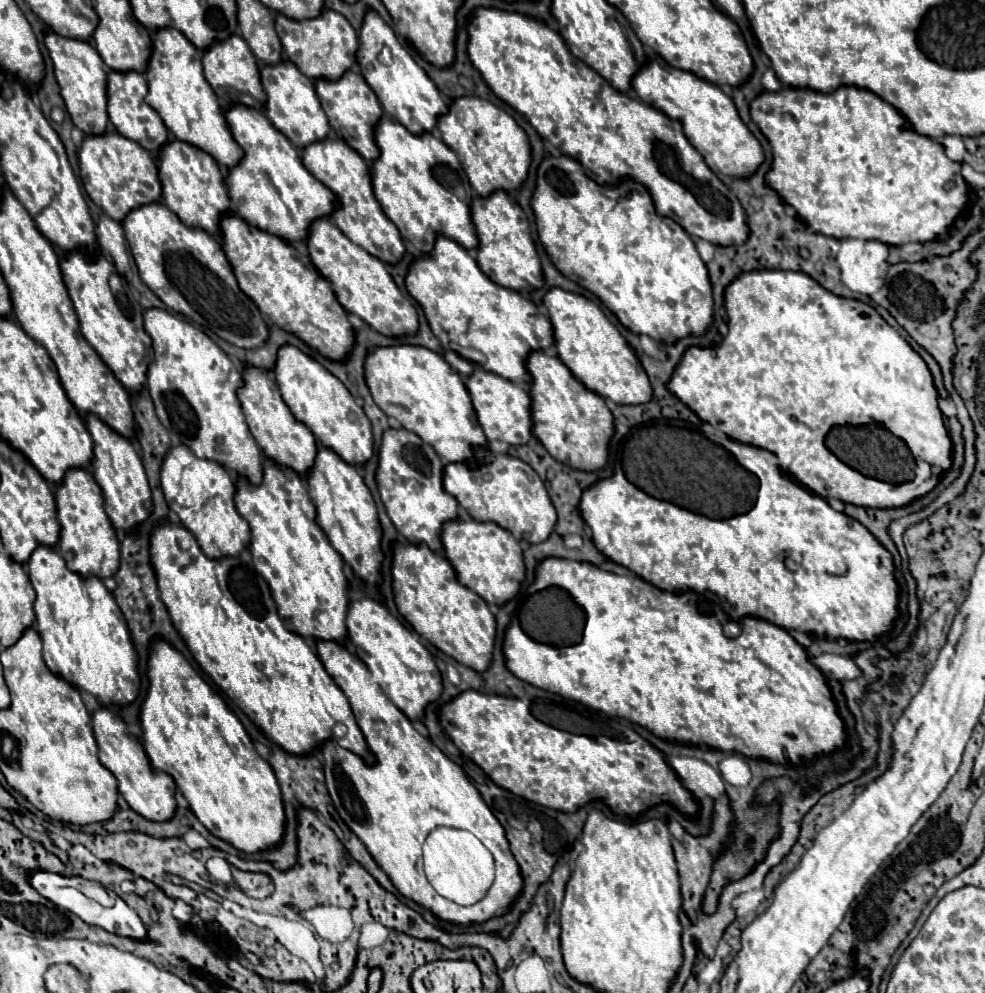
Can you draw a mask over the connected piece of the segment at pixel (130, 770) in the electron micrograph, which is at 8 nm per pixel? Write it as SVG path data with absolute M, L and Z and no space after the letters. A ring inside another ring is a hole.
M101 707L93 713L93 731L99 745L99 761L103 767L107 767L115 775L119 783L119 793L125 797L129 807L135 813L141 813L141 817L145 817L147 821L157 821L157 823L169 821L169 817L173 817L177 809L177 803L173 799L175 797L173 777L151 767L149 757L143 749L143 743L129 733L123 719L111 709Z

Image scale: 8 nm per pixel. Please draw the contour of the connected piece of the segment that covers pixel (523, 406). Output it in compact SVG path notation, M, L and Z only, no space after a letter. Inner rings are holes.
M475 369L471 377L467 377L467 389L473 399L473 407L477 419L489 441L505 441L509 445L525 445L533 437L533 421L531 421L531 395L523 385L511 383L495 373L485 369Z

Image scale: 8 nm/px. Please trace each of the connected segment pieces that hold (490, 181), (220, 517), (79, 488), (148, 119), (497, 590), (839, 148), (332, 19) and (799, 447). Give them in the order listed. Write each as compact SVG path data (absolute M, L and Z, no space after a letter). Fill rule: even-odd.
M461 97L453 101L453 105L449 107L449 113L439 119L439 131L441 131L443 143L457 153L469 177L469 183L479 197L489 197L495 191L513 191L525 183L529 165L531 165L531 145L529 145L527 133L503 109L479 97Z
M185 445L171 447L161 469L161 487L169 509L177 513L183 527L195 535L199 547L209 559L239 557L241 551L247 549L251 541L249 525L235 509L233 497L237 489L225 467L215 461L193 457Z
M69 469L63 483L55 491L57 519L61 523L61 539L57 551L65 559L67 567L81 577L113 577L119 569L119 539L105 513L103 493L93 481L93 475L85 469Z
M111 71L109 73L109 87L107 87L109 107L107 107L107 111L109 111L111 123L123 137L139 143L143 149L147 149L149 153L159 157L161 147L169 143L169 131L165 127L165 123L161 121L161 117L157 117L157 113L151 107L141 107L145 101L145 95L147 95L147 81L145 81L143 73L135 73L135 71L131 71L131 73Z
M457 519L443 525L443 553L457 571L457 579L467 589L475 591L487 603L495 607L503 607L509 599L513 599L521 583L525 581L525 563L519 541L497 523L477 523L473 519Z
M785 87L777 93L761 93L753 103L751 103L751 119L759 125L759 129L765 133L765 137L769 139L771 147L773 147L773 167L767 173L767 183L771 189L775 189L781 199L789 205L795 207L795 211L799 213L799 217L805 221L809 231L815 233L823 233L827 237L835 237L835 239L847 239L847 237L855 237L855 239L877 239L877 241L885 241L887 245L903 245L906 243L925 243L925 241L933 241L937 237L943 237L949 233L949 227L953 225L953 221L967 211L969 205L969 185L961 175L961 163L949 161L949 157L945 155L945 149L939 141L919 135L915 133L907 119L887 101L883 101L879 95L867 91L867 89L859 89L859 87L839 87L833 93L819 93L813 89L793 89L793 87Z
M323 11L317 19L305 21L293 21L285 15L279 15L275 21L275 29L283 43L287 59L297 65L297 69L301 69L301 73L305 73L309 79L337 81L345 71L349 71L357 63L357 33L349 25L349 21L335 11Z
M761 269L743 273L725 289L725 309L731 321L728 322L727 337L721 345L715 345L717 353L703 353L699 347L687 349L669 381L671 393L675 393L703 421L735 441L775 453L783 469L813 493L859 507L905 507L933 491L941 477L951 469L953 443L937 403L939 393L933 375L923 357L887 325L875 307L859 299L837 297L807 273ZM873 427L883 427L897 437L893 445L885 443L887 459L857 455L863 447L873 453L873 441L869 441L873 439Z

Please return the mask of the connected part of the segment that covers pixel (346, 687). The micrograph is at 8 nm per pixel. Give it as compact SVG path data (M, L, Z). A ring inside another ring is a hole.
M319 641L317 653L325 665L325 671L347 695L359 729L363 731L369 749L377 757L377 763L367 767L359 755L341 749L335 743L323 747L327 789L339 817L363 841L395 889L401 891L407 899L413 899L417 905L429 909L435 917L469 927L471 923L485 923L493 917L505 915L523 889L523 877L509 849L505 829L491 813L481 793L467 779L465 771L447 759L430 739L423 737L411 725L411 721L385 697L381 687L371 679L363 661L359 661L335 641ZM441 825L475 833L475 837L495 857L495 881L487 895L475 905L461 907L449 899L443 899L431 887L423 871L421 845L427 835Z

